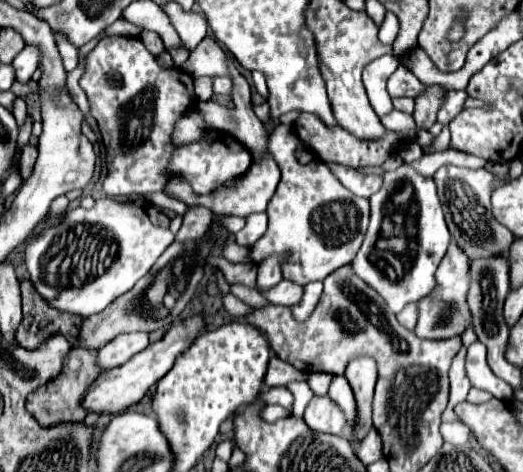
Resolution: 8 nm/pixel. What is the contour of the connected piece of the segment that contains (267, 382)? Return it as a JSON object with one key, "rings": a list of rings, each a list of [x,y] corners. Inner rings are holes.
{"rings":[[[271,356],[269,368],[267,368],[267,374],[265,374],[265,380],[263,380],[263,386],[265,388],[285,386],[291,380],[307,380],[307,374],[305,372],[297,372],[295,366],[279,360],[277,356]]]}

